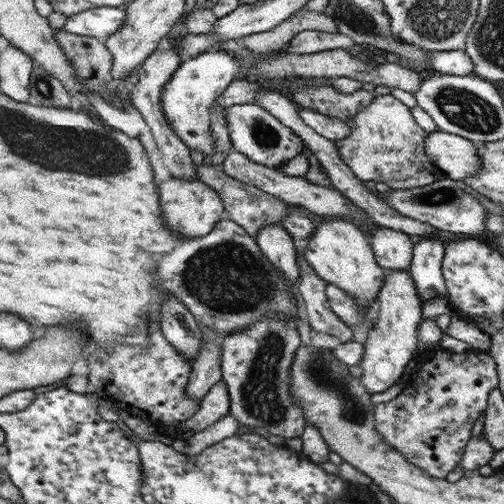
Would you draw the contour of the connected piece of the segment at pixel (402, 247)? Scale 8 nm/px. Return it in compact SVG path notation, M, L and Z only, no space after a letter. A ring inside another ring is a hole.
M378 227L372 236L372 250L375 250L379 265L390 271L408 271L414 256L415 239L391 228Z

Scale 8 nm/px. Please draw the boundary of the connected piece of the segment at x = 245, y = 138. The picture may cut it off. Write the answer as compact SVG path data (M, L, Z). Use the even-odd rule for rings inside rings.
M240 104L225 108L226 123L234 150L244 153L252 162L280 171L297 154L302 153L305 144L286 124L276 119L257 104Z

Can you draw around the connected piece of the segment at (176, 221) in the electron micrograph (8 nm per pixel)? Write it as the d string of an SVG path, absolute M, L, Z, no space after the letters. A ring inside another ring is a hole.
M170 178L160 183L160 194L164 196L161 198L161 202L164 202L161 210L164 210L168 226L172 226L172 230L180 230L180 234L190 238L207 236L224 212L225 204L222 204L220 194L200 179Z

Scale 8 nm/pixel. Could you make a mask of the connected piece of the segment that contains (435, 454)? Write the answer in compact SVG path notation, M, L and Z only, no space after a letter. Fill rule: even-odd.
M438 349L424 355L416 380L404 388L394 399L375 405L375 429L390 446L403 454L408 462L421 467L434 478L446 478L452 468L463 460L464 448L470 440L474 422L485 414L490 392L498 385L497 364L488 352L468 350L463 353L451 353Z

